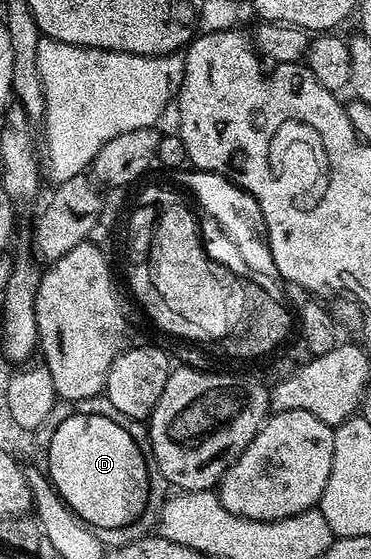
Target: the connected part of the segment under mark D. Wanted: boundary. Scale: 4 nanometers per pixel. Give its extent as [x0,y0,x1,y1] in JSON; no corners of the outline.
[47,415,149,530]

